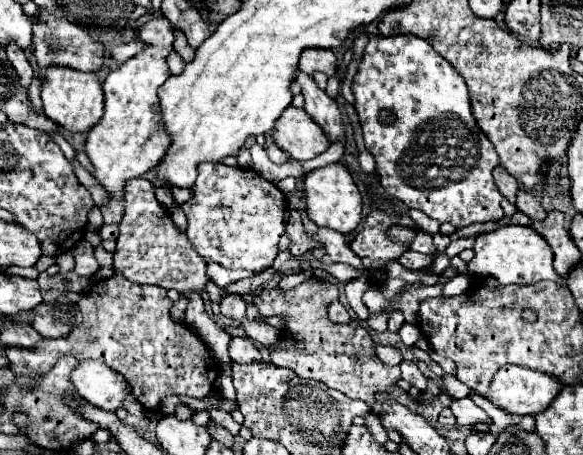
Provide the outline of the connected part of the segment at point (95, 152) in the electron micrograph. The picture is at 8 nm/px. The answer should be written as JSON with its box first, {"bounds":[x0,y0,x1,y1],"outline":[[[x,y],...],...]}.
{"bounds":[87,16,175,224],"outline":[[[163,16],[153,18],[139,26],[137,38],[145,44],[141,52],[121,64],[117,70],[109,72],[103,82],[105,92],[105,112],[101,120],[91,128],[87,138],[87,156],[95,166],[95,178],[105,186],[111,196],[107,208],[101,208],[105,224],[119,224],[123,218],[123,194],[125,184],[131,178],[137,178],[155,164],[161,162],[165,156],[171,136],[163,130],[163,118],[159,110],[159,96],[157,88],[165,84],[171,76],[167,66],[167,56],[173,52],[175,28]]]}

